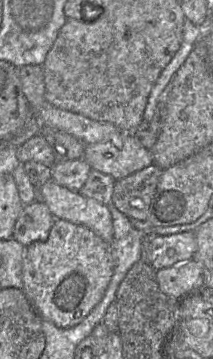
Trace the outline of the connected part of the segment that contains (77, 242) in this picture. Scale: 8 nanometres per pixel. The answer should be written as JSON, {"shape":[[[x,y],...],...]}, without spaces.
{"shape":[[[56,219],[47,240],[25,249],[22,290],[42,320],[70,328],[81,323],[102,300],[113,272],[111,244],[83,225]]]}

